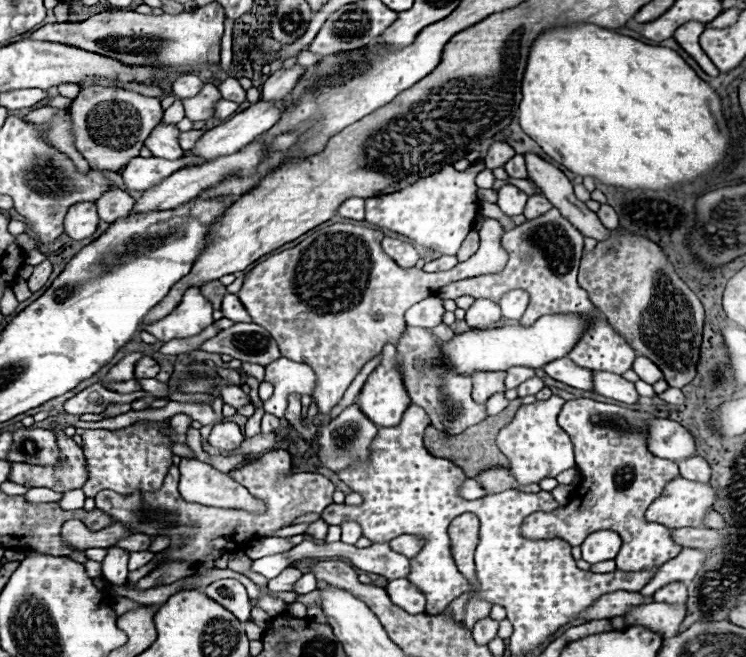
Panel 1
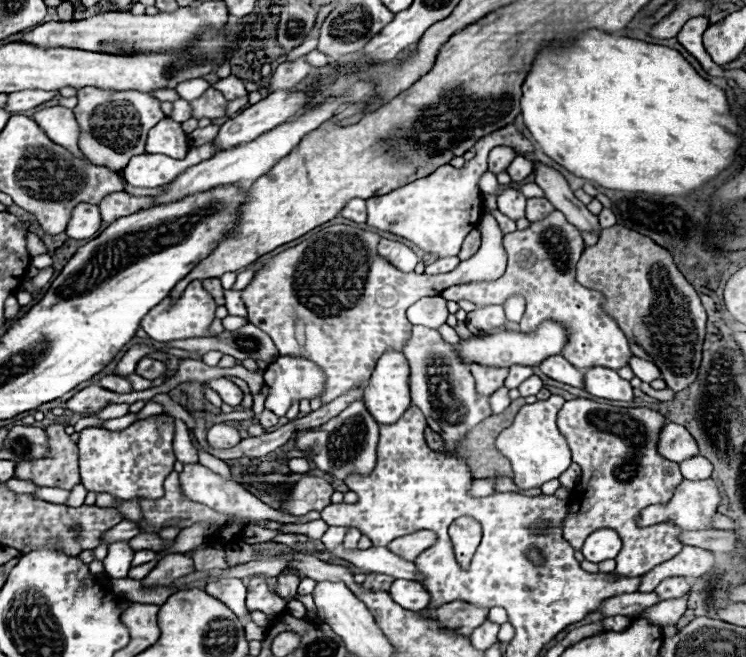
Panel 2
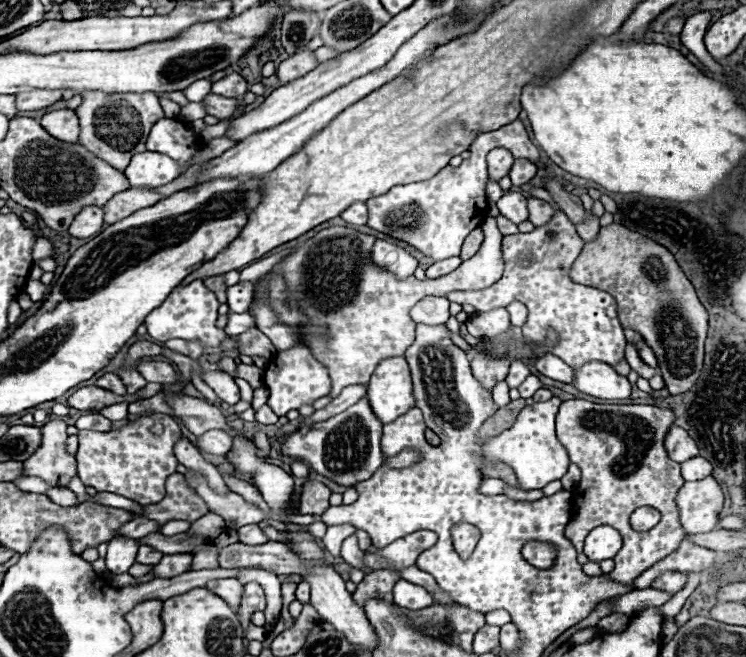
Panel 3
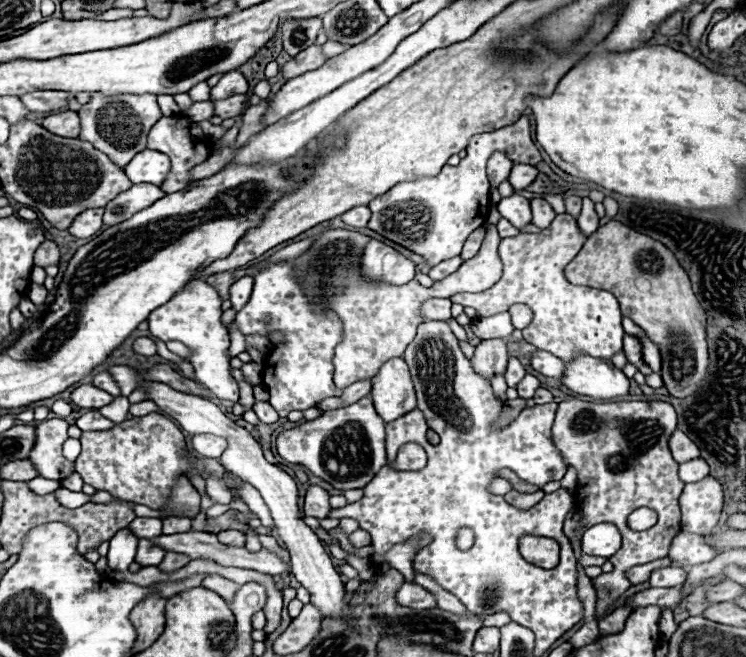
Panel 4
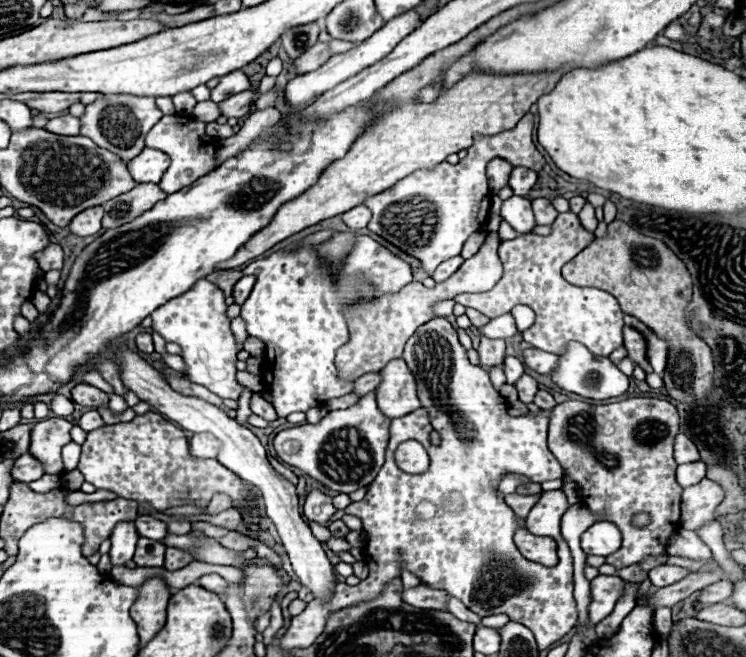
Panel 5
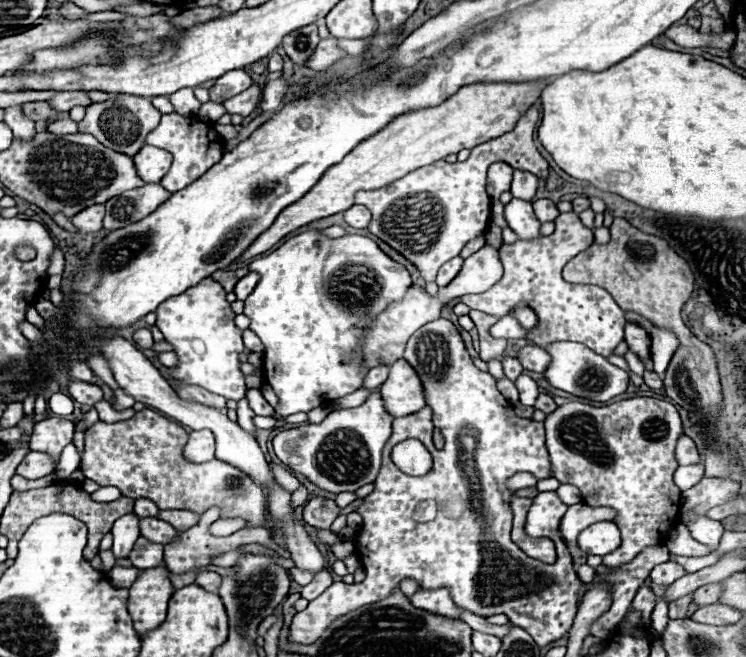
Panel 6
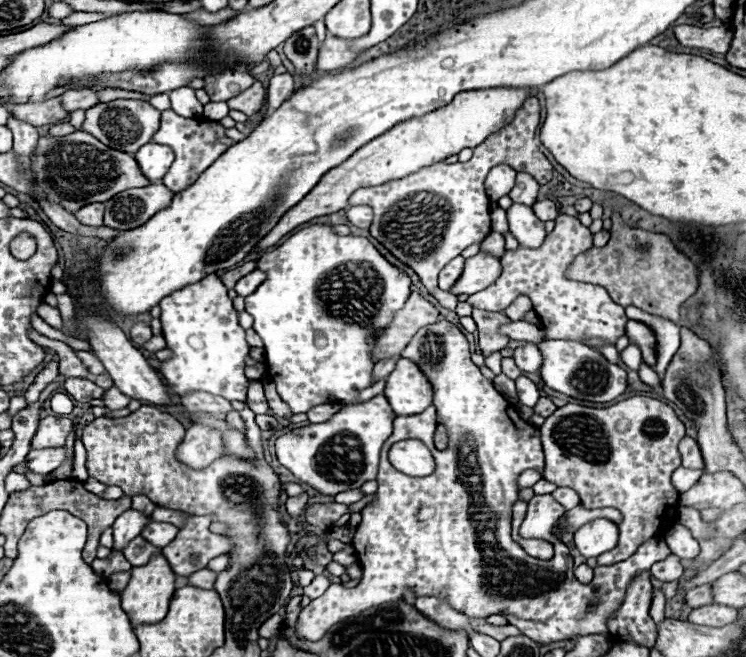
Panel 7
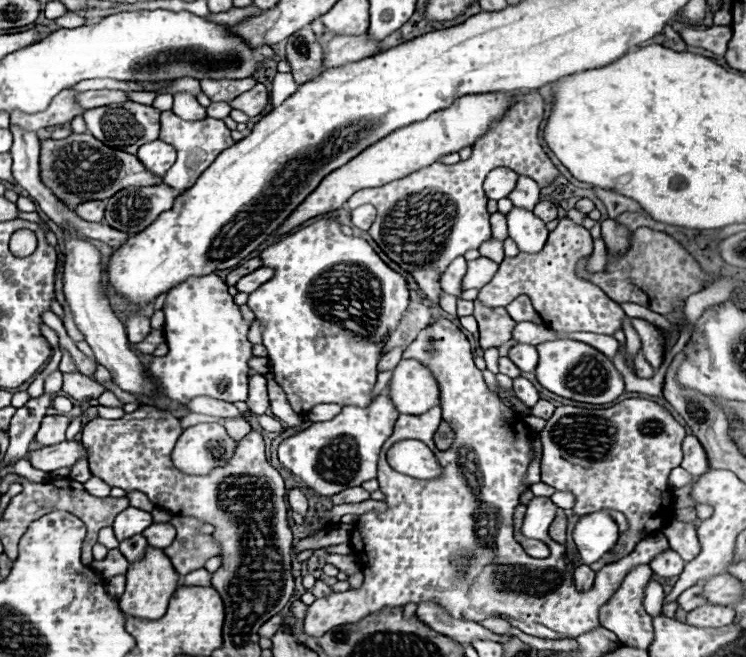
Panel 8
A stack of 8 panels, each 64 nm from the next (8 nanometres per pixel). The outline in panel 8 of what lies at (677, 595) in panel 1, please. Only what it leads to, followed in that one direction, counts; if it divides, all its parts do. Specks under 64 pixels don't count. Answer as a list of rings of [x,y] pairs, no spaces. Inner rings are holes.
[[[666,550],[650,562],[650,568],[654,570],[654,574],[658,574],[662,578],[672,578],[672,576],[678,576],[682,572],[684,560],[674,550]]]

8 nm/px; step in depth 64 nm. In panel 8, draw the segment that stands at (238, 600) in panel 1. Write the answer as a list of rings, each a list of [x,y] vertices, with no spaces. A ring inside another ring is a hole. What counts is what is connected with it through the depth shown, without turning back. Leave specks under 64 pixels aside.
[[[194,570],[192,574],[184,576],[184,586],[210,586],[210,572],[206,570]]]

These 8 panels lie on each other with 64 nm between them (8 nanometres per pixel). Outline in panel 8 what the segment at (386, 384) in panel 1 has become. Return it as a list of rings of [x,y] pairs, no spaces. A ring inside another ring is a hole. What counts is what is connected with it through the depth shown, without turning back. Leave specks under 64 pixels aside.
[[[400,360],[390,380],[390,398],[400,414],[420,416],[440,404],[440,386],[418,360]]]

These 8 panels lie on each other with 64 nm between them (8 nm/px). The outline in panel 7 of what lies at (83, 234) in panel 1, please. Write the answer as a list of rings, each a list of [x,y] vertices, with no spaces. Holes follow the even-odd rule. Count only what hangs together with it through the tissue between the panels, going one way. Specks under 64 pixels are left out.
[[[96,202],[92,206],[82,206],[82,208],[74,212],[74,216],[82,224],[86,224],[86,226],[102,226],[102,216],[104,216],[104,204],[102,202]]]

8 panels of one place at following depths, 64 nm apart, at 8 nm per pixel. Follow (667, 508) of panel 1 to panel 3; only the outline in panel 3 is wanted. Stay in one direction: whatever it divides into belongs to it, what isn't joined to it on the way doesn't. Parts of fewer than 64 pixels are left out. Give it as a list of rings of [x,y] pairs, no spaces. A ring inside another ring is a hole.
[[[712,476],[700,482],[686,482],[676,496],[682,526],[684,518],[716,518],[722,510],[722,502],[722,488]],[[642,506],[640,510],[634,510],[630,516],[630,524],[634,530],[648,530],[652,526],[656,526],[660,520],[660,512],[648,506]]]

